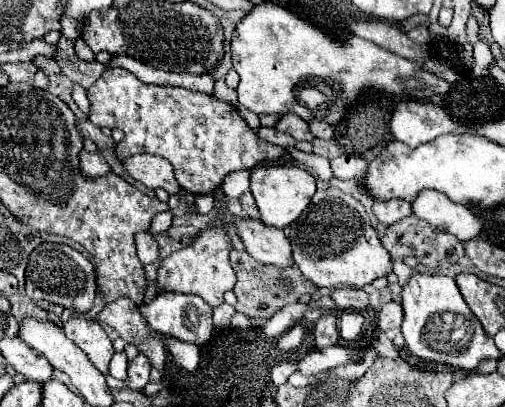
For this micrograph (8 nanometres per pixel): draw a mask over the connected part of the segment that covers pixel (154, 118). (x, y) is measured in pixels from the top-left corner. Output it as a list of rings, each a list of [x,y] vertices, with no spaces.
[[[106,69],[104,75],[88,89],[90,99],[90,121],[96,127],[110,127],[110,129],[122,129],[124,139],[116,145],[116,157],[126,159],[136,153],[152,153],[168,159],[174,167],[176,181],[180,187],[192,195],[204,195],[218,189],[224,181],[224,177],[232,171],[250,171],[252,167],[274,161],[276,157],[272,151],[276,151],[272,145],[260,141],[254,131],[246,125],[246,121],[238,115],[238,109],[218,101],[214,95],[188,91],[184,87],[160,87],[160,85],[146,85],[136,75],[132,75],[126,69]]]

